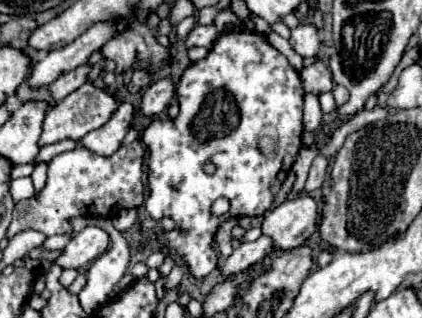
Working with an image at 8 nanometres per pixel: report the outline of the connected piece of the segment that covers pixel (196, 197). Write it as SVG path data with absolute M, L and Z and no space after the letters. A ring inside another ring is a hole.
M240 28L218 36L208 58L192 64L182 74L176 94L180 102L180 116L174 120L154 120L142 134L142 140L150 148L150 172L148 172L150 196L146 200L146 210L154 220L168 216L180 228L186 230L186 234L170 230L164 234L162 242L168 246L170 254L174 256L178 254L182 258L182 262L196 278L204 278L218 264L216 252L212 250L214 242L212 236L220 228L220 224L230 216L264 214L270 208L282 182L286 180L300 150L300 136L304 130L302 128L304 90L300 74L290 66L284 54L272 48L264 36ZM266 132L272 132L278 140L276 150L268 156L262 154L262 150L258 148L258 140ZM208 160L216 164L216 172L212 176L204 172L204 164ZM222 196L230 200L230 210L224 216L214 216L212 204Z

